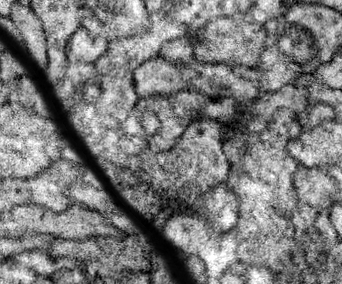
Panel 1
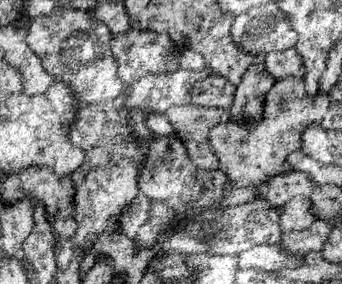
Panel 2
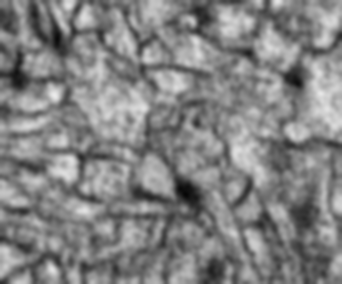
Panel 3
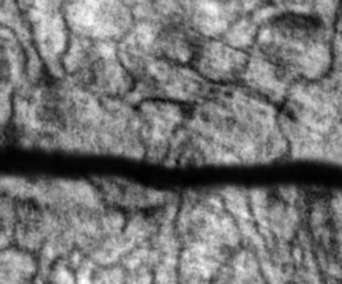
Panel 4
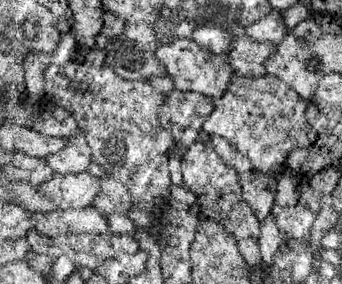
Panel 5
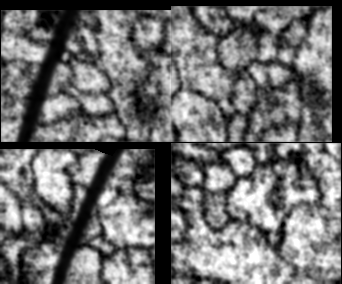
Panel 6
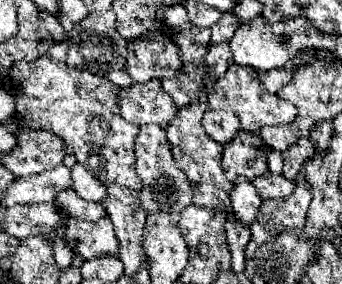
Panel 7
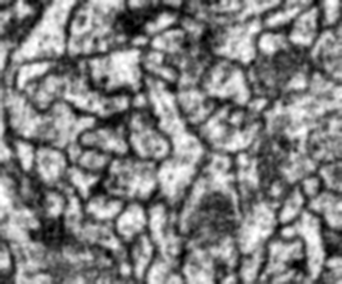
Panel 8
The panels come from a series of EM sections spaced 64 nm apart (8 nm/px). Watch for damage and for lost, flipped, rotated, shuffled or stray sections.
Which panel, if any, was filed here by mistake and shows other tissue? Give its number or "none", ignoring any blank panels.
none

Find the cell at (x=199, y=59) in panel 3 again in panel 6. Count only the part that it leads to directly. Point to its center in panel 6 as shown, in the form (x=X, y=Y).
(x=131, y=222)

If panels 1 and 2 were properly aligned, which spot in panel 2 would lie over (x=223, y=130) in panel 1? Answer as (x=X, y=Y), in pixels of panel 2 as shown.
(x=146, y=144)

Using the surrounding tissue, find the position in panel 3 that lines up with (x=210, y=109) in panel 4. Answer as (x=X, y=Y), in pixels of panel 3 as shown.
(x=215, y=79)

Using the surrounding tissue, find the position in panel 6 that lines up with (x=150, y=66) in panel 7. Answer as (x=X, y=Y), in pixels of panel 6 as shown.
(x=124, y=233)

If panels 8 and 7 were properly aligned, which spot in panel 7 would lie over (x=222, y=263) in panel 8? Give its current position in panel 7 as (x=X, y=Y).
(x=154, y=237)

